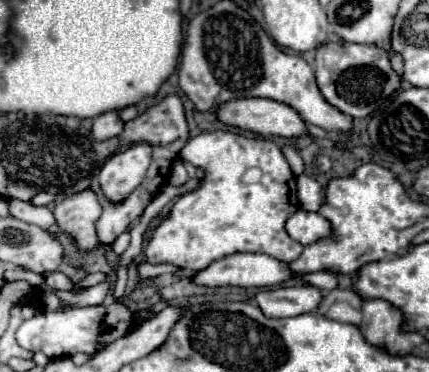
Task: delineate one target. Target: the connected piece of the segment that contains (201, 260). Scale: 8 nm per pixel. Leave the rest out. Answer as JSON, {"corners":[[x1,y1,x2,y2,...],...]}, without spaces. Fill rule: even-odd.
{"corners":[[215,130,215,132,203,132,181,148,179,156,185,162,193,162,193,166,201,166,207,174,201,182,201,186,189,194,183,194,177,198,173,204,171,212,167,218,155,228,151,242,145,248,147,262,151,264,177,264,179,268,189,268,189,270,205,270,211,262,227,258,235,252,263,252,269,254,277,260,283,262,293,262,299,258,303,252,303,246,293,242,289,234,285,232,285,220,299,208,297,198,295,198,295,178,291,174,291,168,287,160,283,158,281,150,271,142,271,140,261,140,261,138,247,138,229,130],[255,166,259,168,259,180,257,182,243,182,245,172]]}

